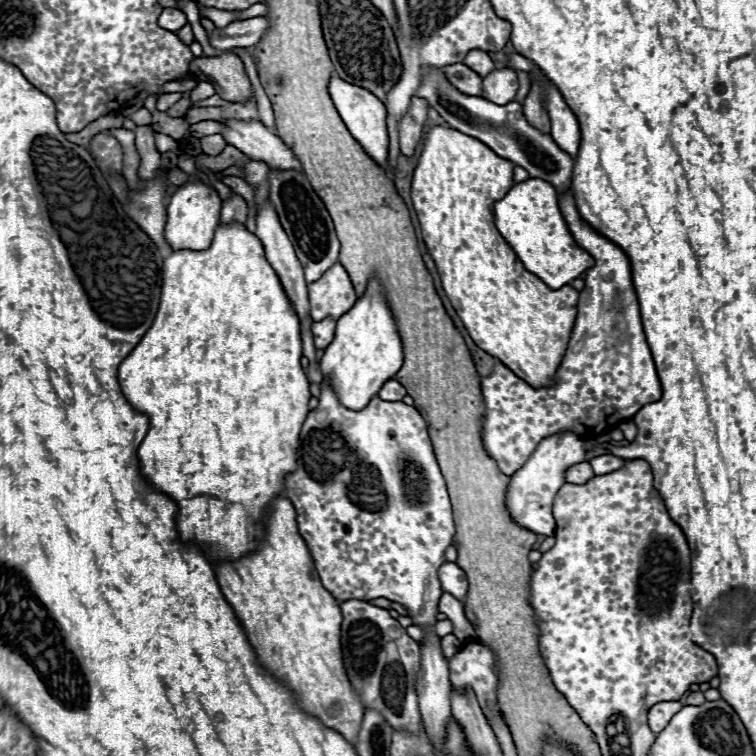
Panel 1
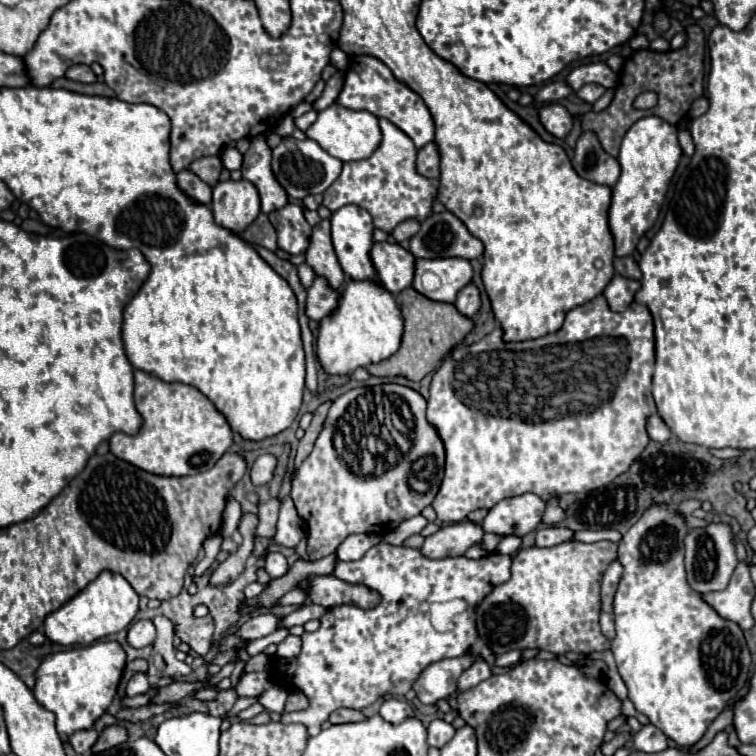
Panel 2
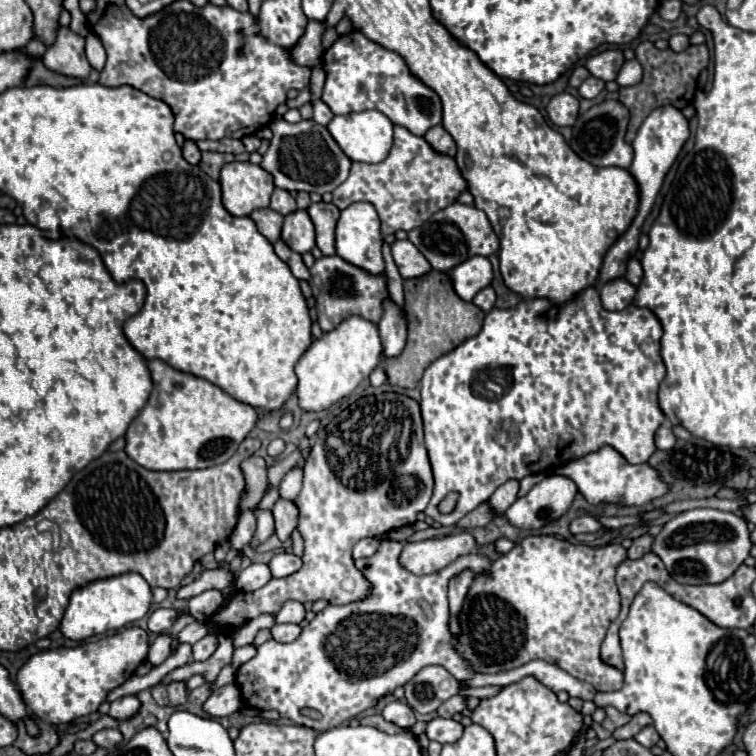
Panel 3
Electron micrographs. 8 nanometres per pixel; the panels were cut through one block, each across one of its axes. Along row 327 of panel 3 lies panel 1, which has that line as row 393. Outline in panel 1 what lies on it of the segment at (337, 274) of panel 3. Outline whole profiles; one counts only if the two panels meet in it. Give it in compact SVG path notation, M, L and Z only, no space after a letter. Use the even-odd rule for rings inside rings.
M324 378L320 384L320 404L314 410L310 410L310 414L306 416L306 422L302 426L300 448L298 448L298 470L288 474L288 478L286 478L286 496L288 496L288 482L290 482L290 502L294 504L296 514L298 514L296 520L298 520L300 536L304 538L304 542L310 550L310 556L314 560L314 566L320 574L322 584L336 600L340 600L340 602L344 602L344 600L370 602L376 598L386 598L386 600L406 606L406 610L410 612L410 618L418 626L432 626L436 622L438 600L442 596L438 568L446 562L444 552L452 544L454 522L452 522L452 508L450 508L450 498L446 492L446 482L436 464L432 442L430 442L430 436L426 430L426 422L414 406L408 406L404 402L386 402L386 400L380 400L378 396L374 396L366 408L350 410L338 402L338 396L334 394L330 382Z

